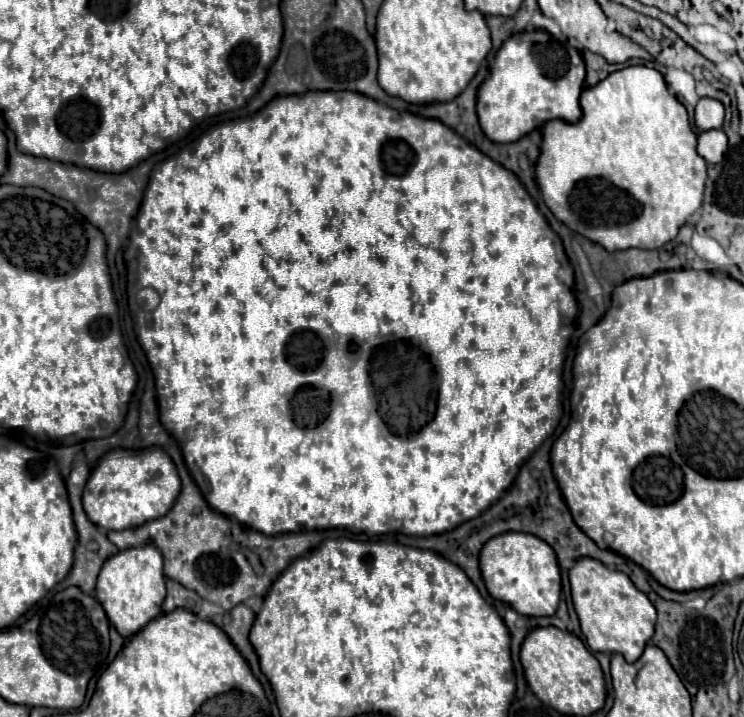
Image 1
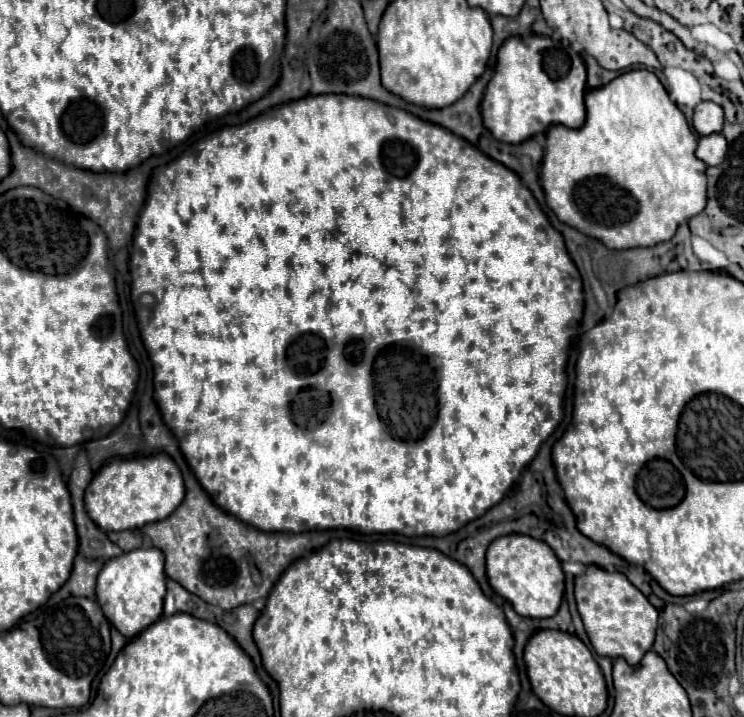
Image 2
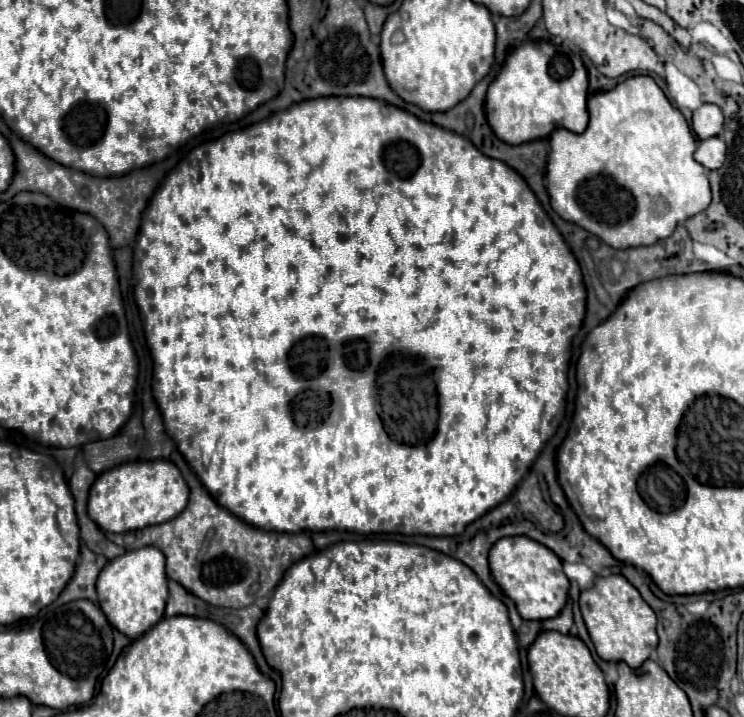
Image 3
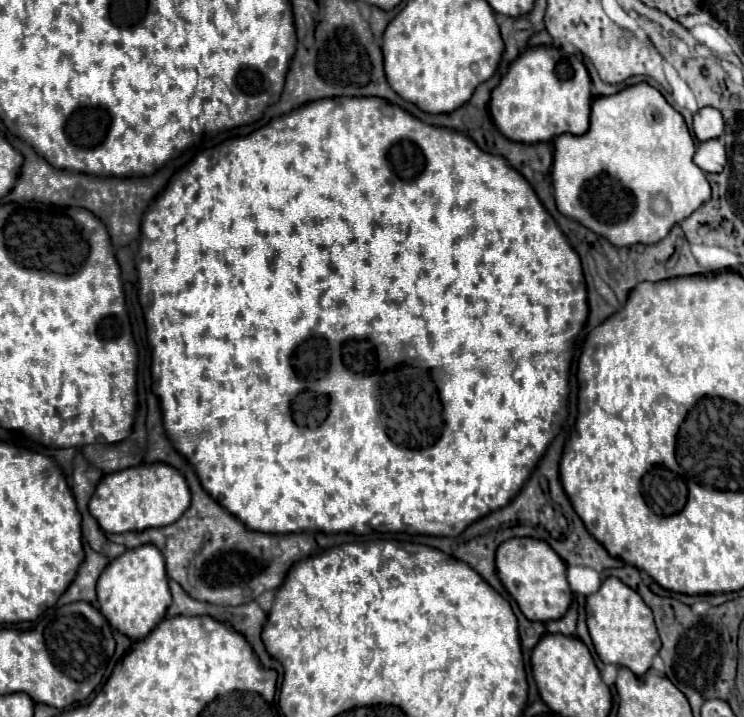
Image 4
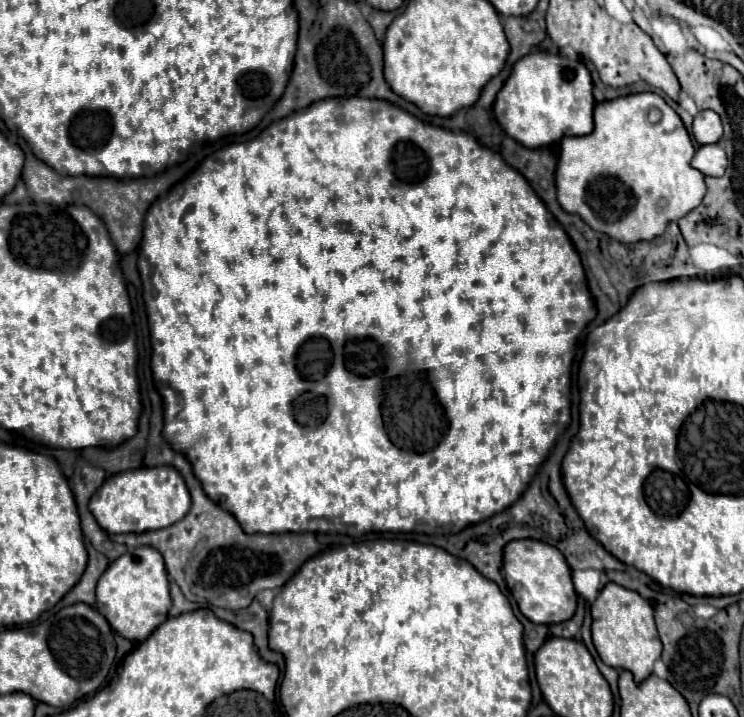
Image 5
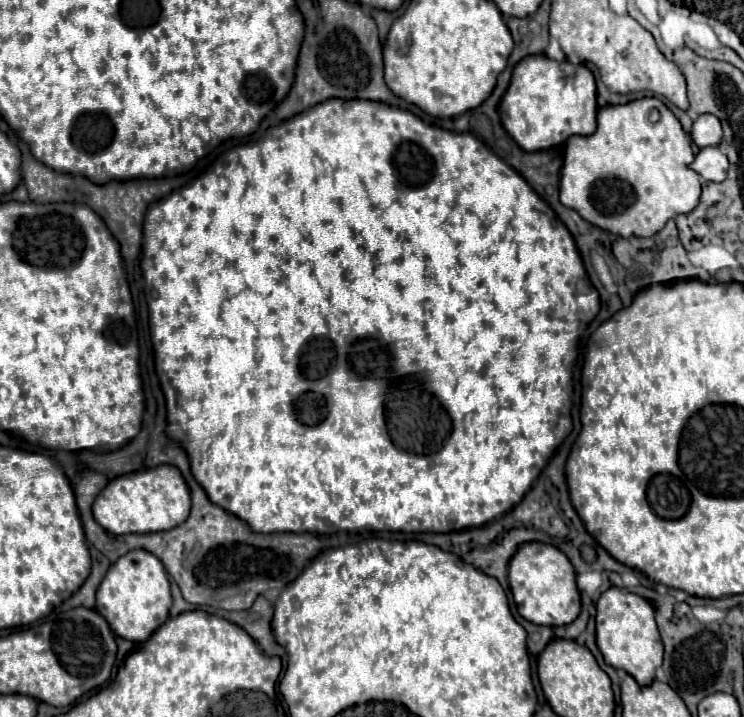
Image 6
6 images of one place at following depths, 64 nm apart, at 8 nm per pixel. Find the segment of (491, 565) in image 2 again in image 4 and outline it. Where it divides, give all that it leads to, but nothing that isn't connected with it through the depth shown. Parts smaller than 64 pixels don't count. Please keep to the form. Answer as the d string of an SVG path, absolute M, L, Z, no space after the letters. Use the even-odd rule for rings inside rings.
M510 538L500 544L496 552L496 570L510 592L518 602L522 614L532 622L550 622L562 618L572 604L572 588L566 580L566 564L560 560L548 544L532 538Z

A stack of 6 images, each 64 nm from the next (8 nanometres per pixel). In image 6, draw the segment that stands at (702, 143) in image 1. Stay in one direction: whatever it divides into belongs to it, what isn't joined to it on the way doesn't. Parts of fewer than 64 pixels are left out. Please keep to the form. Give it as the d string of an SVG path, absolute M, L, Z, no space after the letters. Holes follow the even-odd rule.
M716 146L702 148L694 158L694 162L690 164L690 168L708 182L722 182L728 170L728 158Z

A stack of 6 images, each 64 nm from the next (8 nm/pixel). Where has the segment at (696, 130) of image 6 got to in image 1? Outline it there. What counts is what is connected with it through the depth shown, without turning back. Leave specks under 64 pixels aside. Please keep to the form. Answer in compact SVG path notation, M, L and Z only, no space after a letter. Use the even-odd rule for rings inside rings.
M700 98L694 114L696 128L700 132L706 132L712 128L722 128L722 122L724 122L724 106L712 98Z

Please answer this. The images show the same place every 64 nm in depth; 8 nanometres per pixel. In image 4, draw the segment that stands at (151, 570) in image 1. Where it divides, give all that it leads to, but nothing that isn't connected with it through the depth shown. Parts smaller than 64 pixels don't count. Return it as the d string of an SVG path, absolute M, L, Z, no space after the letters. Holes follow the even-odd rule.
M152 544L126 550L122 556L112 560L100 574L96 592L100 612L112 624L112 628L132 640L142 640L144 636L148 636L148 632L152 632L152 628L160 624L160 620L164 620L166 610L172 604L164 558Z

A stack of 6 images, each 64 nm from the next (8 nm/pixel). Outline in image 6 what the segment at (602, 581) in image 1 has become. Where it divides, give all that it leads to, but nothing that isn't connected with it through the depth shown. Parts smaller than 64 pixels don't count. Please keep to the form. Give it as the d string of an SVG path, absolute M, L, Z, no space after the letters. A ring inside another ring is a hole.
M608 588L596 604L596 642L606 664L626 670L640 686L652 684L656 668L662 666L664 646L656 628L652 604L622 588Z

